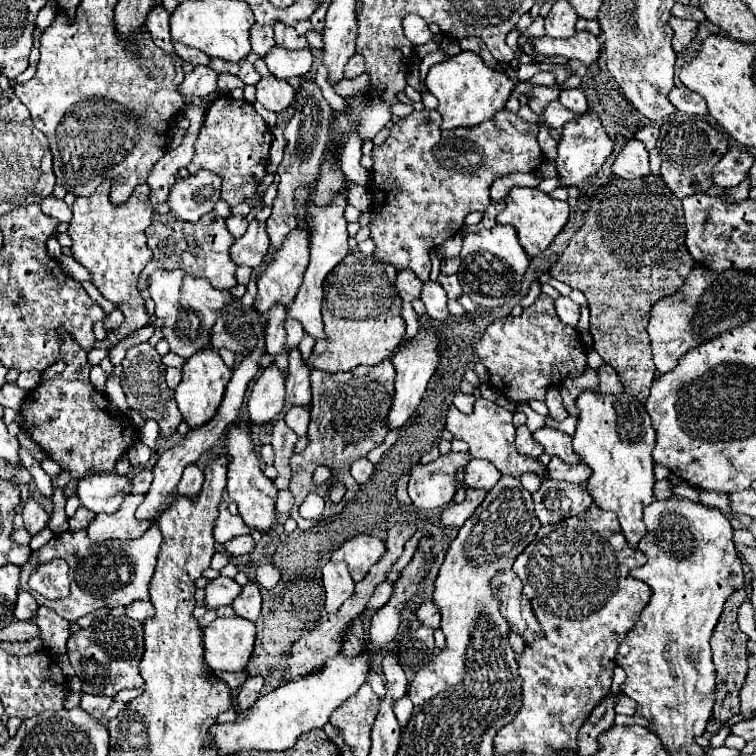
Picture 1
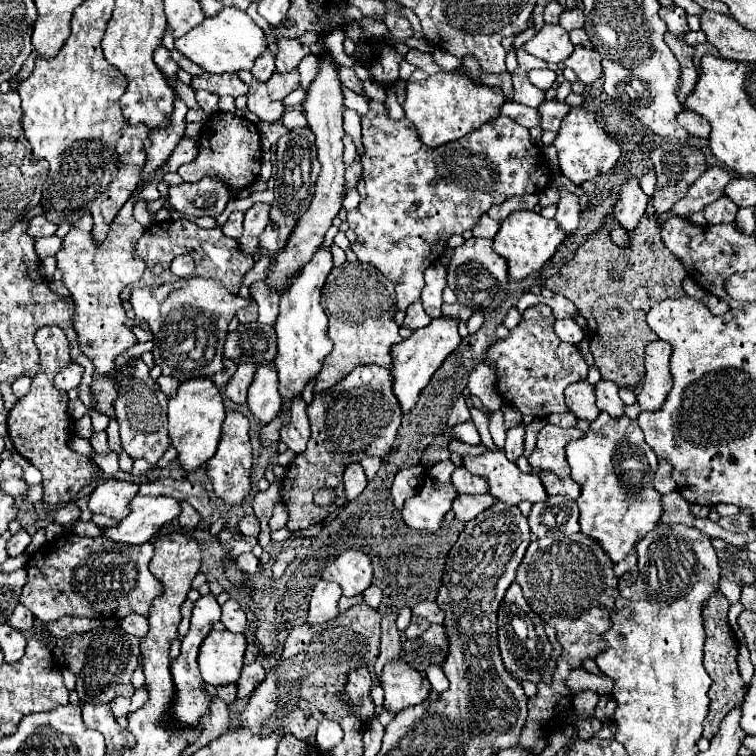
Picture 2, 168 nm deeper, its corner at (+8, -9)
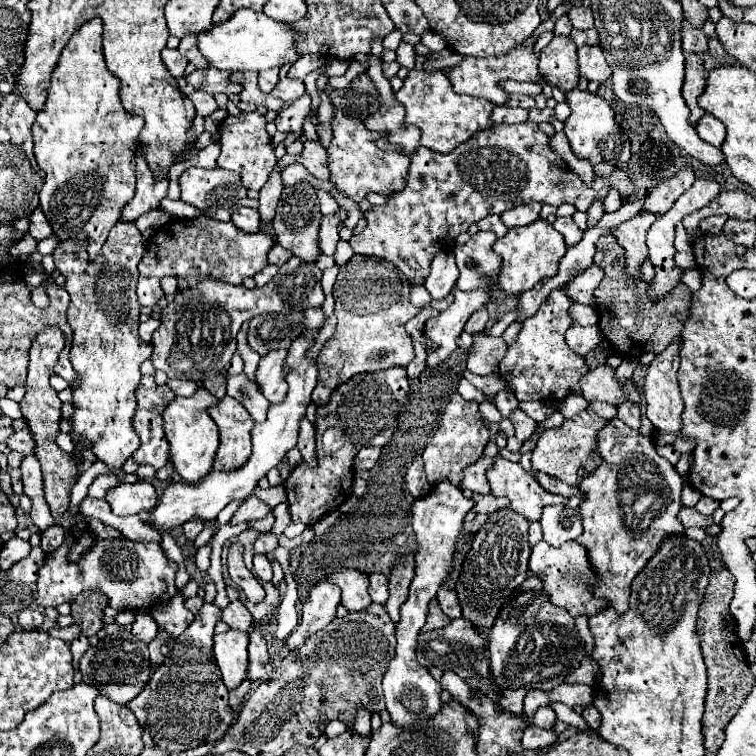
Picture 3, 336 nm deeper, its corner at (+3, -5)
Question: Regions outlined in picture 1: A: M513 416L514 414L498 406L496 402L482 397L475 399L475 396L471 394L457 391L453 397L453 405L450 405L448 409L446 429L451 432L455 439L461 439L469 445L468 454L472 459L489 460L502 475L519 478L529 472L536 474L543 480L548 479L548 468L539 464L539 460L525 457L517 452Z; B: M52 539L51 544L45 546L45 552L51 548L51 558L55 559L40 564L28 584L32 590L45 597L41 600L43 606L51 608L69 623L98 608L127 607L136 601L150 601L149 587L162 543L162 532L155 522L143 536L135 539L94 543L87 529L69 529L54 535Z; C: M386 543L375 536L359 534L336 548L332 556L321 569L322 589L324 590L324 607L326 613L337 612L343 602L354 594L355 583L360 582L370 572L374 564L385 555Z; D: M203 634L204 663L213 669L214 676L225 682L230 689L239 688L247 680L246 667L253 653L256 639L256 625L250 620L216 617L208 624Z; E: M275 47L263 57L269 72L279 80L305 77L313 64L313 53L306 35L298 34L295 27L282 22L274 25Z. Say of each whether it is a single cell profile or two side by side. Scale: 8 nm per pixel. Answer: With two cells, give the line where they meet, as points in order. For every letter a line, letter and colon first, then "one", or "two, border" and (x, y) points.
A: two, border (476, 399), (471, 412), (461, 411), (453, 405)
B: two, border (55, 559), (61, 557), (67, 565), (69, 593), (62, 598), (45, 598)
C: two, border (330, 560), (342, 561), (347, 566), (354, 583)
D: two, border (245, 671), (227, 672), (215, 670), (213, 672)
E: two, border (275, 45), (281, 45), (291, 50), (309, 49)

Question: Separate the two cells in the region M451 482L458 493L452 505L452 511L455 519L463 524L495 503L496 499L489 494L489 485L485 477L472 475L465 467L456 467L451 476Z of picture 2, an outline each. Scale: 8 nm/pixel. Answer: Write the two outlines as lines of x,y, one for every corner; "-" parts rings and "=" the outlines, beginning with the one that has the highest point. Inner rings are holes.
456,467
451,476
458,494
477,495
489,493
488,481
480,475
472,475
465,467
=
489,493
477,495
458,494
452,505
452,511
455,514
455,519
465,524
465,522
471,521
471,518
477,517
481,511
485,511
490,505
493,505
495,500
495,497

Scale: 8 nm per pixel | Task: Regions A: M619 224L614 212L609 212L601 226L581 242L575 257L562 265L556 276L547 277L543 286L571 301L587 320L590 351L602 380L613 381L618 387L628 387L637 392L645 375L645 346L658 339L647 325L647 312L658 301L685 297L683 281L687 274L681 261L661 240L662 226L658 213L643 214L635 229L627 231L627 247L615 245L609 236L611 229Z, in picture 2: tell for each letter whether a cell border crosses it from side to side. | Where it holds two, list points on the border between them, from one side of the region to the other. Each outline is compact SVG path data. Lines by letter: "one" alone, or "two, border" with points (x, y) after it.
A: one

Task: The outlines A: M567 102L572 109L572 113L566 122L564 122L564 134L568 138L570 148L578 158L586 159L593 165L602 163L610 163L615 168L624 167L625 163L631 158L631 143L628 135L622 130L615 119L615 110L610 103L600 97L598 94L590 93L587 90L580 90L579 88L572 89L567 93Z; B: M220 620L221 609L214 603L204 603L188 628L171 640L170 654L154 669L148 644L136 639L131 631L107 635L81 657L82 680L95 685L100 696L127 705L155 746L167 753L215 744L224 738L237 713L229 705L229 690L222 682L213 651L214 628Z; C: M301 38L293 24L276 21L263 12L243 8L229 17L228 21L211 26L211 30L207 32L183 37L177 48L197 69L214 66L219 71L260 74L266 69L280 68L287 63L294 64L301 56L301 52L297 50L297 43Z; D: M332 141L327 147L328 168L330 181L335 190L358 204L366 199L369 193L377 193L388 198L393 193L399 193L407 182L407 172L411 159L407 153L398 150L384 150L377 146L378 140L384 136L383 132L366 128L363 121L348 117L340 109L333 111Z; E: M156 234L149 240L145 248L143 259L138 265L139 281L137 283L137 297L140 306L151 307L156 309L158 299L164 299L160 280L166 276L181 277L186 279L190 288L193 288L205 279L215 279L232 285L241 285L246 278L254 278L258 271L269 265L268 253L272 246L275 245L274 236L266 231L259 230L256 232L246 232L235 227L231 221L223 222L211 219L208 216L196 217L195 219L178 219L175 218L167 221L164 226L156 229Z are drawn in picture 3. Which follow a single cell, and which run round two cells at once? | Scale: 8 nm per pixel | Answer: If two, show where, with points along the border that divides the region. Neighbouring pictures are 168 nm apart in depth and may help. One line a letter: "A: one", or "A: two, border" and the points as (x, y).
A: one
B: two, border (152, 668), (149, 678), (141, 690), (127, 704)
C: two, border (200, 33), (197, 36), (197, 49), (209, 65)
D: one
E: one

